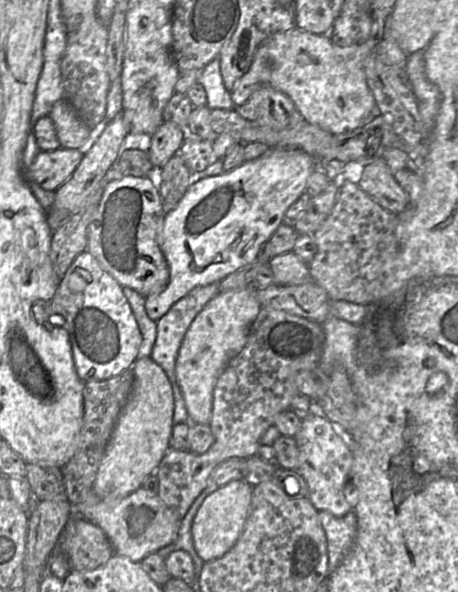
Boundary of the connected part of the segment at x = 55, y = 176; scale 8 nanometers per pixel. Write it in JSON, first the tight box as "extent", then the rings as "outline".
{"extent":[24,148,85,191],"outline":[[[59,148],[41,151],[28,168],[24,168],[28,182],[37,183],[42,189],[56,191],[74,173],[85,154],[79,149]]]}

